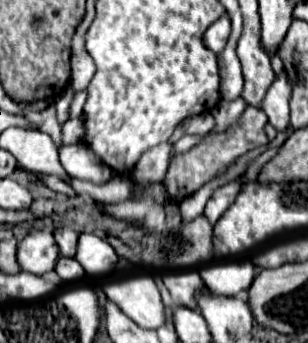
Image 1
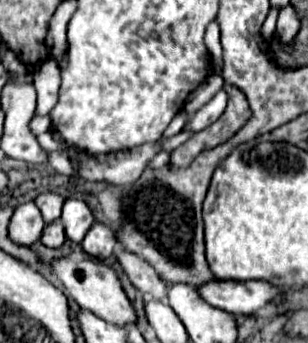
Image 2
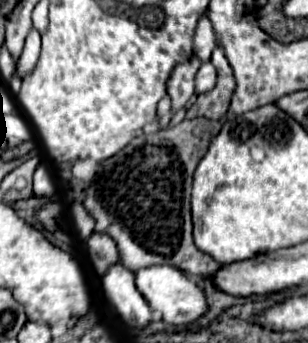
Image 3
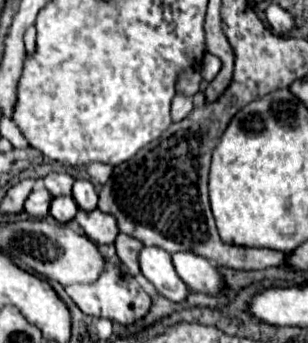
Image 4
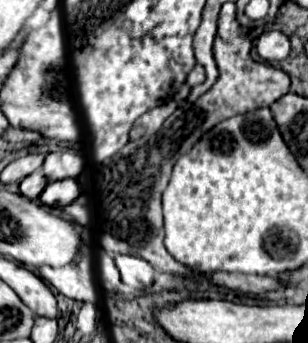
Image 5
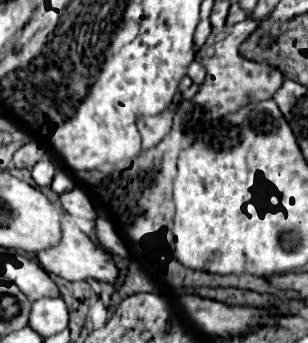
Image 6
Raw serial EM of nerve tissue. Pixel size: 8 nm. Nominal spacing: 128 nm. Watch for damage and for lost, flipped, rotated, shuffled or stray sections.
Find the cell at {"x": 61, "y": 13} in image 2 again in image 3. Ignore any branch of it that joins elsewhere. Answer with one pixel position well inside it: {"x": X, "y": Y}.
{"x": 40, "y": 15}

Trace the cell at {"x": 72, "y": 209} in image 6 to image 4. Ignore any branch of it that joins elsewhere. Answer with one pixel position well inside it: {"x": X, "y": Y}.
{"x": 100, "y": 228}

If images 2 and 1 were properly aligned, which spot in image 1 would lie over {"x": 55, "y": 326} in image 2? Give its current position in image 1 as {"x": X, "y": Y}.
{"x": 63, "y": 309}

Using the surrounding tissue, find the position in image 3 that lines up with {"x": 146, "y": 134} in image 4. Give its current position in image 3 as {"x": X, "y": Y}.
{"x": 131, "y": 132}

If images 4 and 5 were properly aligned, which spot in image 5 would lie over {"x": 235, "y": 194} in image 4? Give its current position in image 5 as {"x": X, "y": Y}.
{"x": 196, "y": 213}

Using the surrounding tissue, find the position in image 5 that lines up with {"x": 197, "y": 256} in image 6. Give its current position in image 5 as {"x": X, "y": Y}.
{"x": 183, "y": 255}

